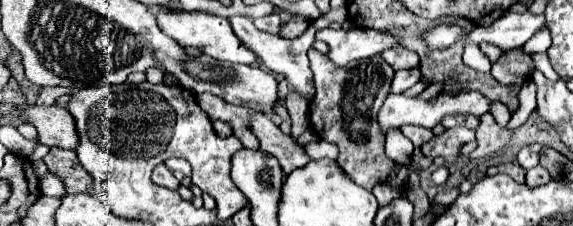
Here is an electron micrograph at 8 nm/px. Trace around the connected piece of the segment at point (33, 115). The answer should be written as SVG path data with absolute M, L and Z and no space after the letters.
M29 106L23 112L23 120L31 122L37 128L41 144L65 150L75 150L79 146L75 120L63 106Z

